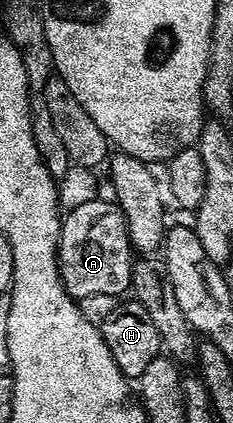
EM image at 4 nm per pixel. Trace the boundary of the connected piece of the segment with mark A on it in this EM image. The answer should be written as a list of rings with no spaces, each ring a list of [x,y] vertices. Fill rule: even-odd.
[[[95,198],[71,208],[62,221],[58,269],[68,294],[75,298],[90,294],[110,294],[118,298],[131,287],[132,249],[126,216],[117,203],[107,200]]]

